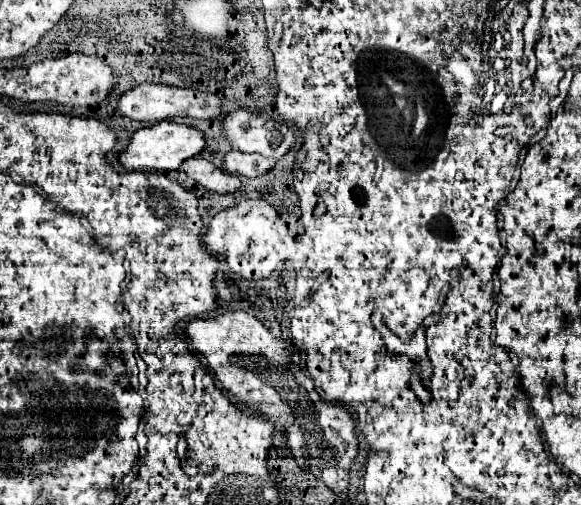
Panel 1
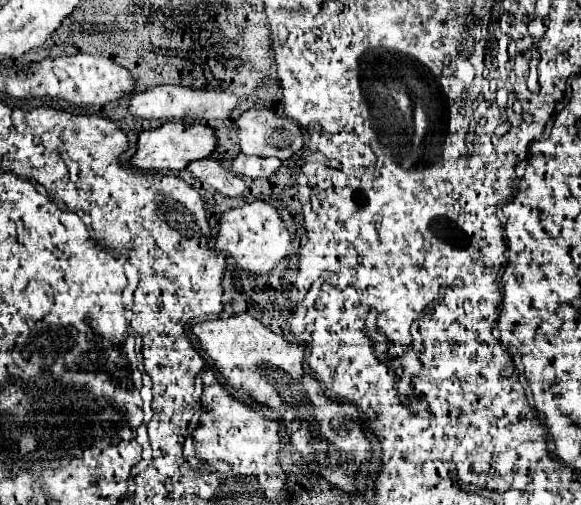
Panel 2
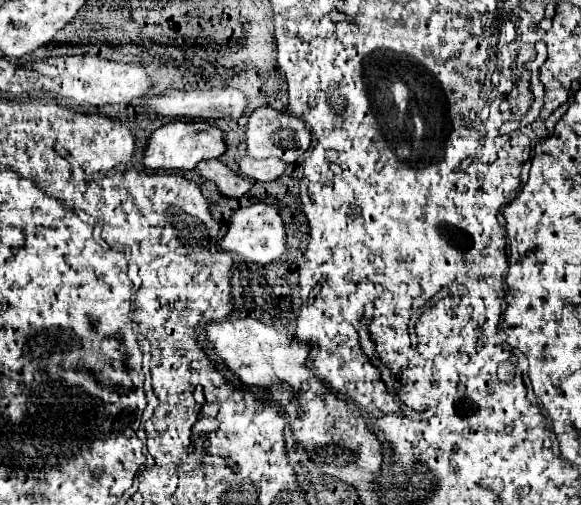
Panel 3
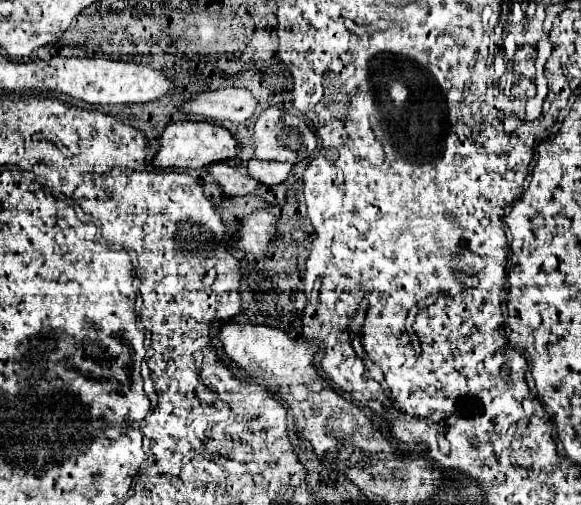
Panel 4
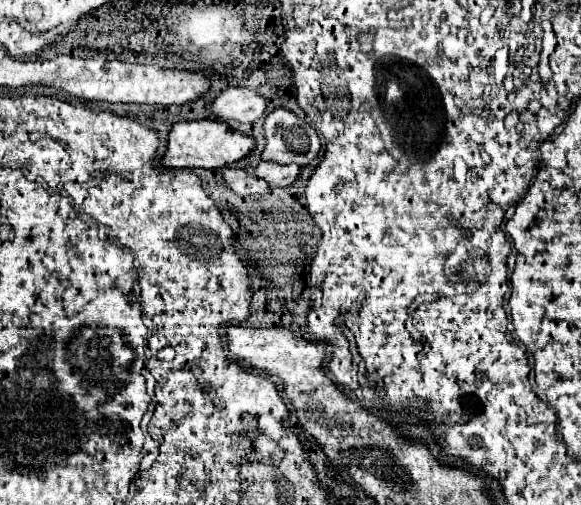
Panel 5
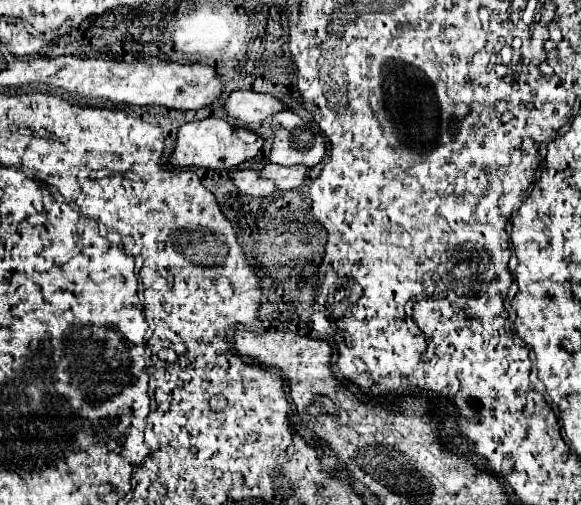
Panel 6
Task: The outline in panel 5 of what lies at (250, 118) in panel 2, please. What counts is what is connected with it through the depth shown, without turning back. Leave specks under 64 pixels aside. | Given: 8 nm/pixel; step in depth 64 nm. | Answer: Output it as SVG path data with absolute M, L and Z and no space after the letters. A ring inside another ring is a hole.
M284 108L272 110L262 126L266 134L266 148L262 160L276 164L310 164L320 148L320 136L312 124L298 118Z

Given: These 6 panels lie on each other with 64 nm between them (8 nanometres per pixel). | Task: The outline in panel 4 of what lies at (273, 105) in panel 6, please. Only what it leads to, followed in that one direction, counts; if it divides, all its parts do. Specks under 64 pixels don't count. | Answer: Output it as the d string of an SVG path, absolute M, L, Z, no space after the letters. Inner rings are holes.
M222 88L214 92L202 92L190 102L182 104L182 112L198 114L208 122L246 122L256 112L258 100L246 88Z

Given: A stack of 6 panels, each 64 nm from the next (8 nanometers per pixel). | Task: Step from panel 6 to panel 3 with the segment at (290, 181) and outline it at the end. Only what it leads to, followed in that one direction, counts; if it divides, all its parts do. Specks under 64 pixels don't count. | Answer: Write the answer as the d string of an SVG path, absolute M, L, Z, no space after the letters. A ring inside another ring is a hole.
M242 158L240 162L240 172L246 174L248 178L260 180L260 182L272 182L276 178L280 178L286 170L286 162L278 160L278 158L268 158L268 160L256 160L256 158Z

